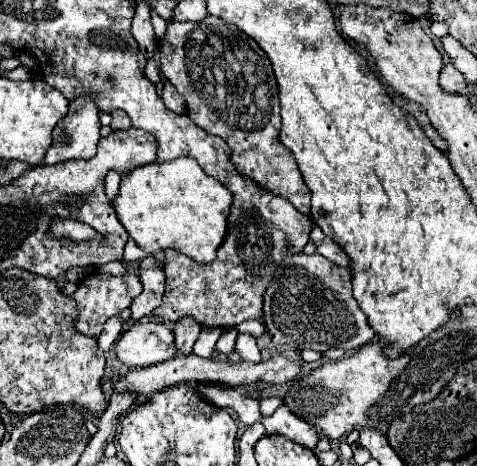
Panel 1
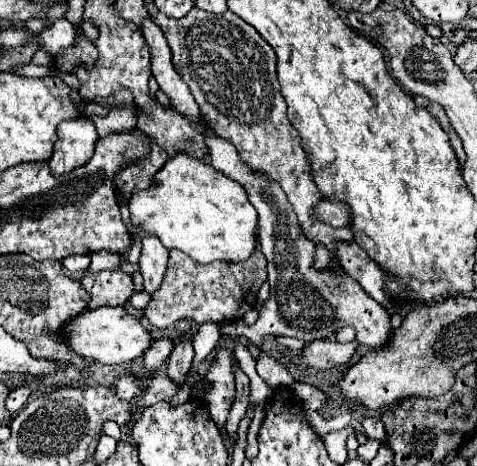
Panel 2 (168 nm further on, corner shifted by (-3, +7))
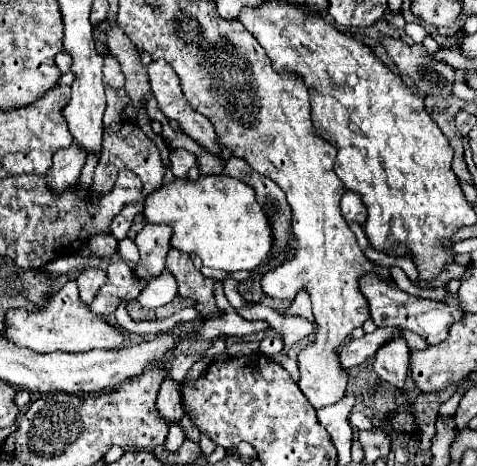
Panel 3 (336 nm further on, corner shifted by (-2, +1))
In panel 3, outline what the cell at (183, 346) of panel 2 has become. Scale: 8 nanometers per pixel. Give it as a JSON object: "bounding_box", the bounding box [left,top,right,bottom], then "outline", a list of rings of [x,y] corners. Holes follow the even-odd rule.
{"bounding_box":[157,383,183,423],"outline":[[[163,383],[159,395],[157,395],[157,411],[167,423],[179,423],[183,417],[183,407],[181,407],[181,395],[179,395],[179,383]]]}

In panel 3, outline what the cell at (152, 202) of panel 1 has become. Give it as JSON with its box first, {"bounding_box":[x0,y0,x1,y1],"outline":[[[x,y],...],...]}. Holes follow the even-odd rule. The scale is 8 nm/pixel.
{"bounding_box":[145,175,273,273],"outline":[[[201,175],[197,181],[189,179],[175,179],[173,183],[157,189],[145,199],[145,223],[165,223],[173,229],[171,245],[179,251],[197,255],[205,267],[211,269],[223,269],[227,273],[233,271],[253,271],[261,263],[269,259],[271,247],[273,247],[273,231],[267,221],[265,211],[255,199],[255,191],[251,185],[241,183],[239,179],[227,177],[227,175]]]}

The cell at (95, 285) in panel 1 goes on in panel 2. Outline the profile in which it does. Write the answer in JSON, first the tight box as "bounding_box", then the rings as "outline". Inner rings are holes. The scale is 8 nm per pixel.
{"bounding_box":[80,269,134,309],"outline":[[[108,269],[80,279],[84,289],[90,293],[88,309],[98,309],[102,305],[124,305],[134,293],[134,283],[122,269]]]}

